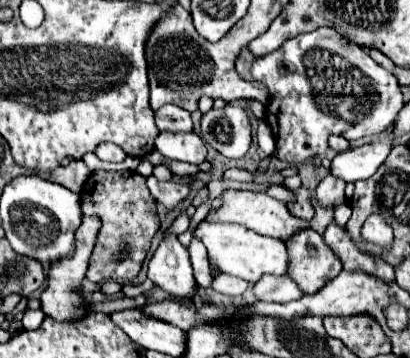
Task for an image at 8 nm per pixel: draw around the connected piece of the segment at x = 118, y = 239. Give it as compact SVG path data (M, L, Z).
M96 171L84 183L80 197L84 215L98 215L102 219L102 229L98 233L90 257L90 271L86 271L86 277L94 283L102 283L106 279L132 281L140 273L142 261L150 247L150 239L160 225L156 205L144 177L132 171Z

